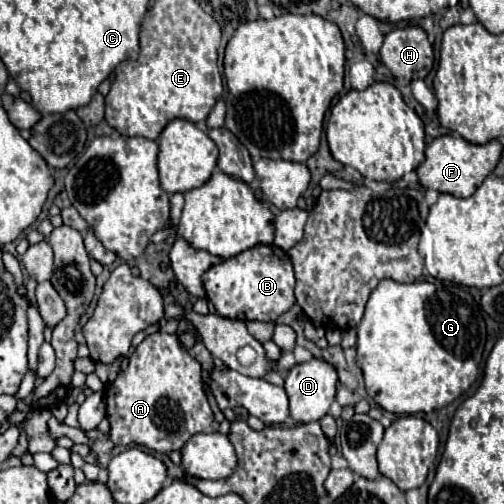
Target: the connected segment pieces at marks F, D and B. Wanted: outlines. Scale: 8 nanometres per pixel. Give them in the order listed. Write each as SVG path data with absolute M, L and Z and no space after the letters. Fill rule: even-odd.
M441 135L425 149L425 161L417 167L419 181L425 189L435 189L439 193L451 193L457 197L471 197L483 179L493 173L503 153L503 143L493 139L485 145L475 145L459 135Z
M311 359L307 363L297 363L289 369L285 377L285 391L289 397L289 415L297 423L309 423L319 421L331 407L335 399L335 387L337 385L337 371L333 365L329 365L323 359Z
M257 245L203 273L203 287L215 313L225 319L277 321L295 303L295 275L289 255L277 245Z

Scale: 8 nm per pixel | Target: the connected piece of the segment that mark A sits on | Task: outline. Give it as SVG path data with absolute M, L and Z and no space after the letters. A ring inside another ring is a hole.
M153 333L147 335L133 355L129 357L127 371L119 373L113 383L105 389L105 403L107 403L107 419L109 419L109 437L115 445L141 445L153 449L157 453L171 453L181 449L195 433L213 433L219 429L219 423L213 417L211 405L205 397L201 385L201 365L195 357L191 357L183 345L179 343L177 335L169 333Z

